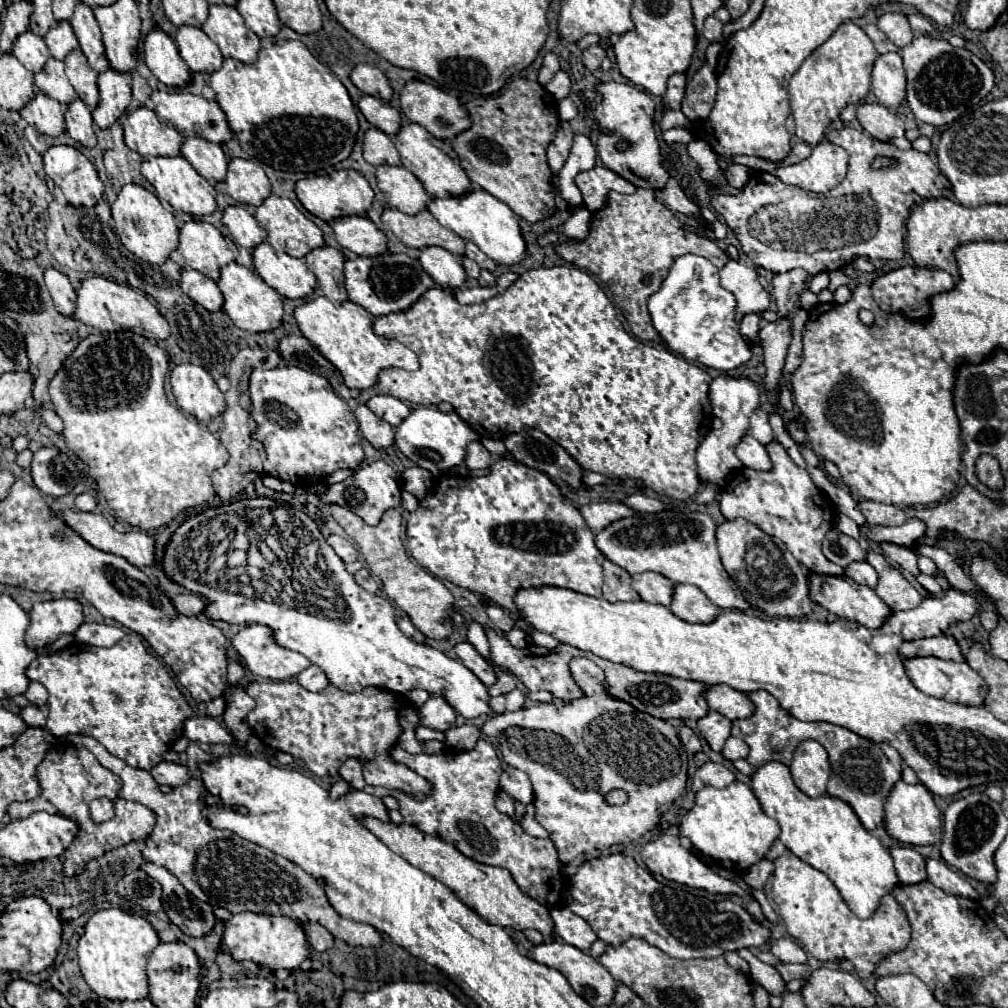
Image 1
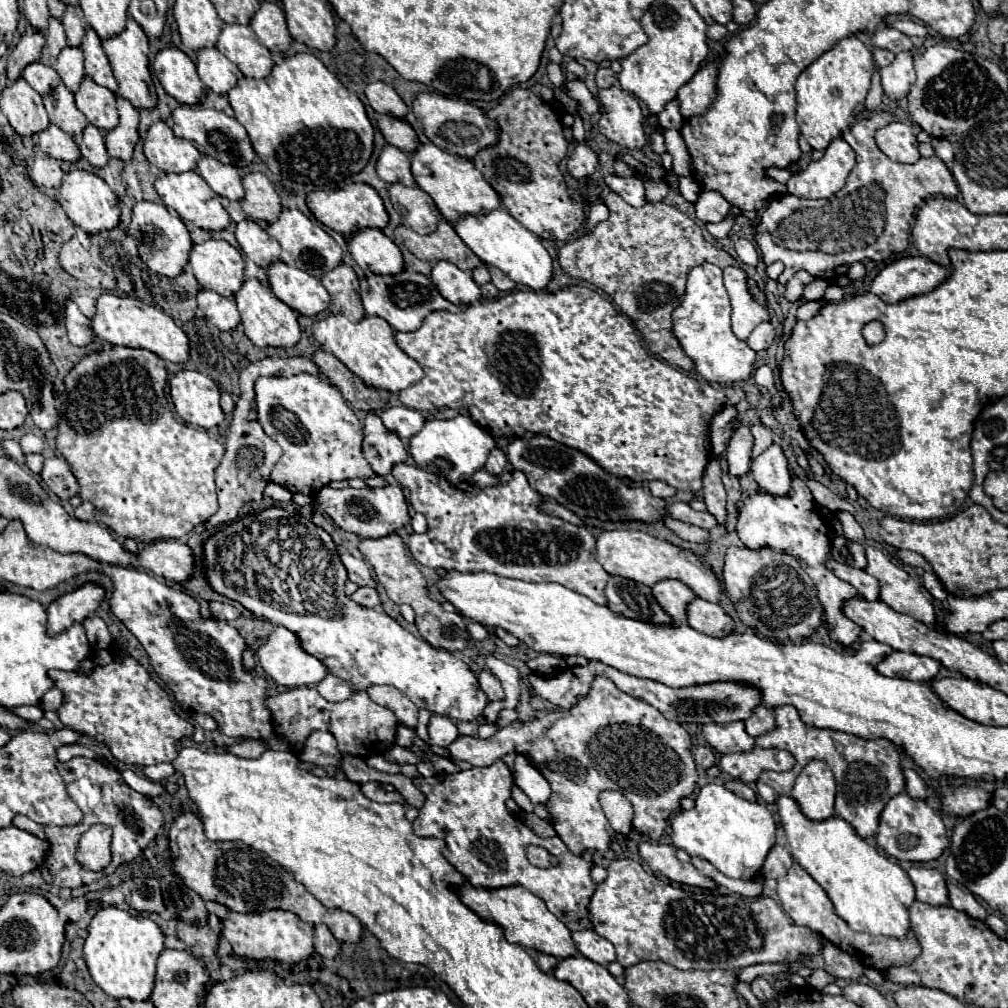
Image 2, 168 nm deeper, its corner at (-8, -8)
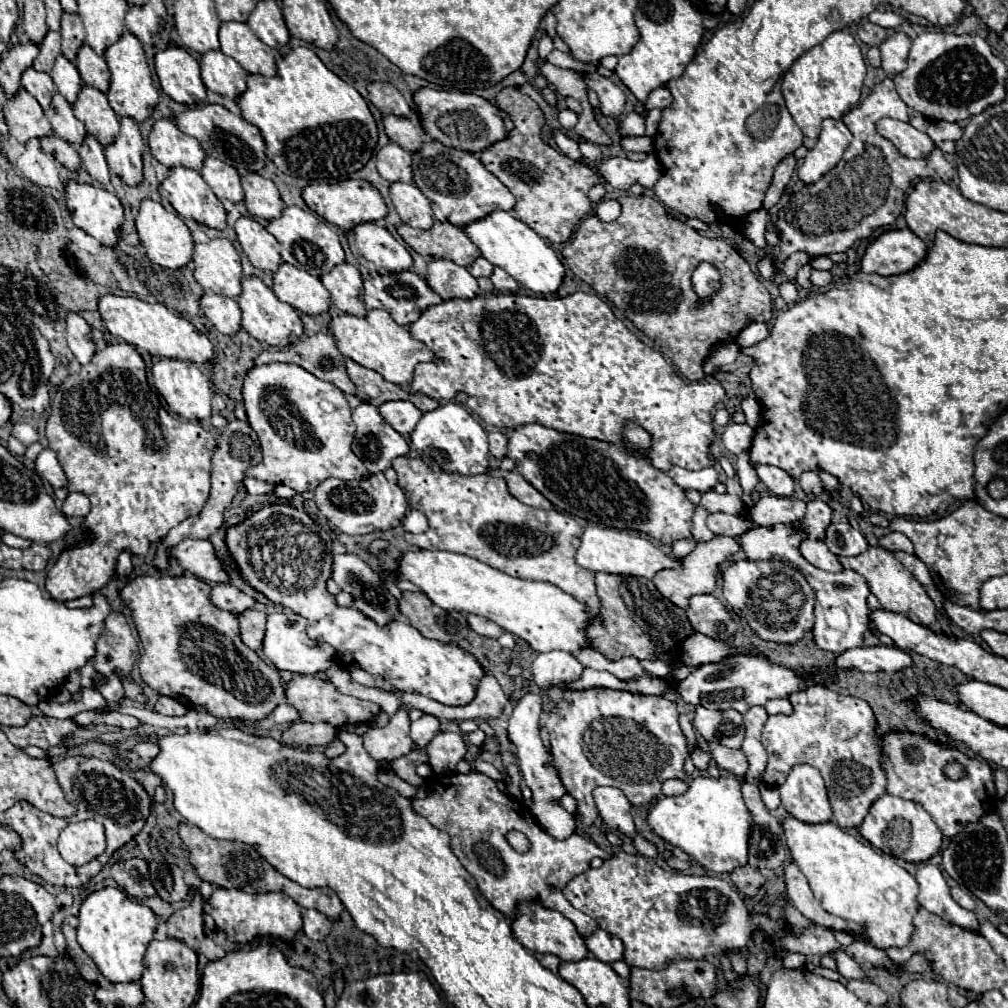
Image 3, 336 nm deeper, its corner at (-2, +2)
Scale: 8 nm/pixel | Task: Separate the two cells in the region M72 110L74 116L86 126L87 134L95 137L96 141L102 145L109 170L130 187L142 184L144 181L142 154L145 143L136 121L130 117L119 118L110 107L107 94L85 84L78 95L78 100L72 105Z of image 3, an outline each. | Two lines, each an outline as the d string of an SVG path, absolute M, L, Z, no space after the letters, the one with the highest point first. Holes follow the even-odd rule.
M83 84L72 110L74 116L86 126L87 134L95 137L102 148L108 147L117 139L120 120L110 107L107 94Z
M130 117L119 118L120 132L117 139L103 148L109 170L130 187L137 187L144 181L143 153L145 143L138 124Z

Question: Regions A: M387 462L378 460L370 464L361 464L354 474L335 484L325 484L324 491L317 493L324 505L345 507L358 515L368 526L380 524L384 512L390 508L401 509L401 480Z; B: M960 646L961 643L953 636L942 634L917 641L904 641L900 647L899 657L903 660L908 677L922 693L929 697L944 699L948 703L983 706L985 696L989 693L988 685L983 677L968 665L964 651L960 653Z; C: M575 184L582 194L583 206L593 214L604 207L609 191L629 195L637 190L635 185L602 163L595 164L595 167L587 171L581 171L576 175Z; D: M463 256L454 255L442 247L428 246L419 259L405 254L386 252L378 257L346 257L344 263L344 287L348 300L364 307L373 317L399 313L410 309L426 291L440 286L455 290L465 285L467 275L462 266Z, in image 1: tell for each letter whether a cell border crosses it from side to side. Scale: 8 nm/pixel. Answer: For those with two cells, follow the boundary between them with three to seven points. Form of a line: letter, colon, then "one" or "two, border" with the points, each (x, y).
A: one
B: two, border (903, 660), (916, 656), (930, 655), (946, 660), (965, 660)
C: one
D: two, border (419, 259), (423, 270), (437, 285)

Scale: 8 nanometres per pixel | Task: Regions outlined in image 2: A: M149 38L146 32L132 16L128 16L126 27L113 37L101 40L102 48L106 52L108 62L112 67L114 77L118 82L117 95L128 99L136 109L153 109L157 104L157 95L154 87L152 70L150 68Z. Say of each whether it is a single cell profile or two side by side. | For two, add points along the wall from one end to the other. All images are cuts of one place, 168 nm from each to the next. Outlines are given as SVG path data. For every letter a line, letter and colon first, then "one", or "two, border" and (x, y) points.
A: one

